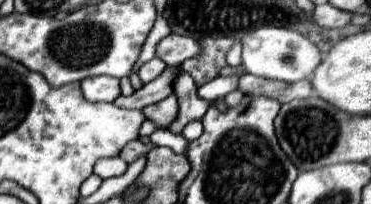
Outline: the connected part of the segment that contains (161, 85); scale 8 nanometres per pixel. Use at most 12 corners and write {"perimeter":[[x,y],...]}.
{"perimeter":[[177,67],[157,79],[129,97],[113,103],[123,109],[143,109],[173,93]]}

